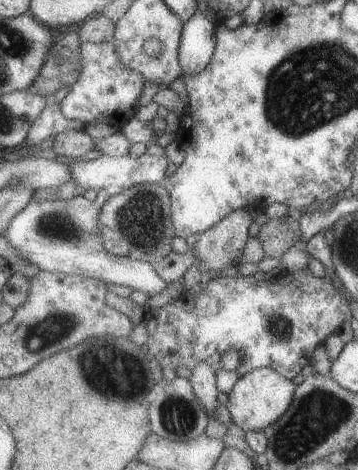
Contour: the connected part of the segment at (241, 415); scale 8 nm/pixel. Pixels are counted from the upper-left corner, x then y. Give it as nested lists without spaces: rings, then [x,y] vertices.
[[[256,368],[244,374],[235,381],[233,388],[227,395],[226,405],[232,423],[241,427],[243,431],[263,431],[272,425],[287,410],[292,401],[295,385],[292,380],[282,377],[270,368]]]

